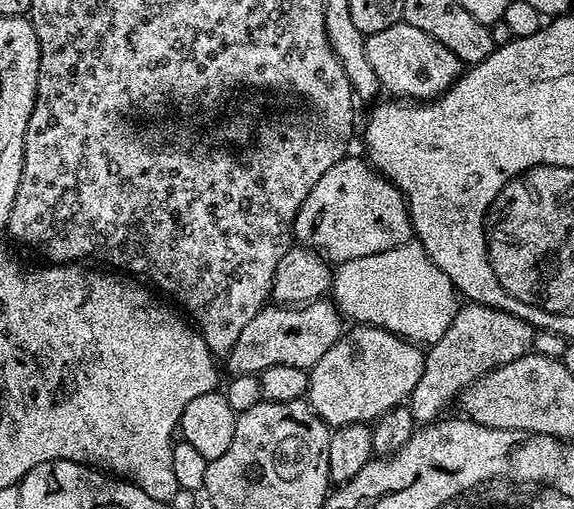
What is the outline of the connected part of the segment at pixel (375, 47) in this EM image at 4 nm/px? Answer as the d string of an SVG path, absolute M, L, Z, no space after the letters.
M397 21L384 31L376 31L366 37L368 63L372 63L372 71L376 71L378 84L386 89L391 98L413 99L418 103L426 103L437 99L462 76L462 61L444 43L432 39L432 35L424 35L406 21Z

